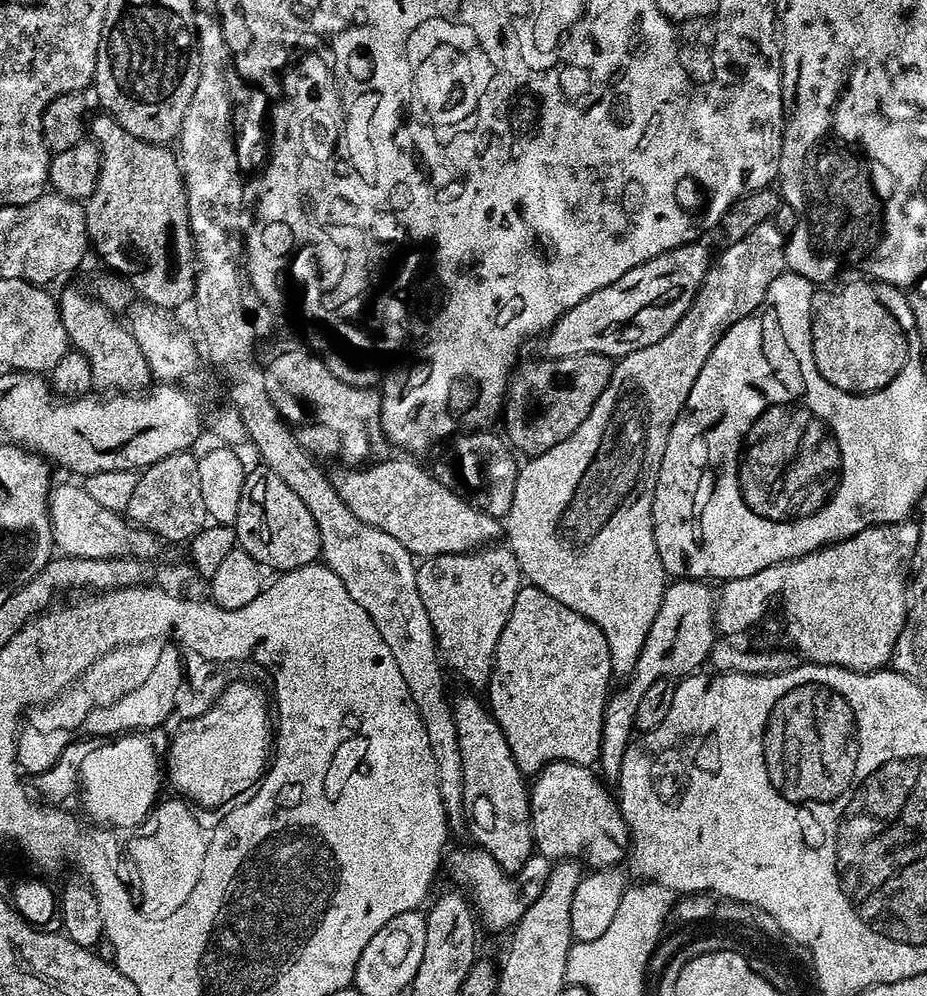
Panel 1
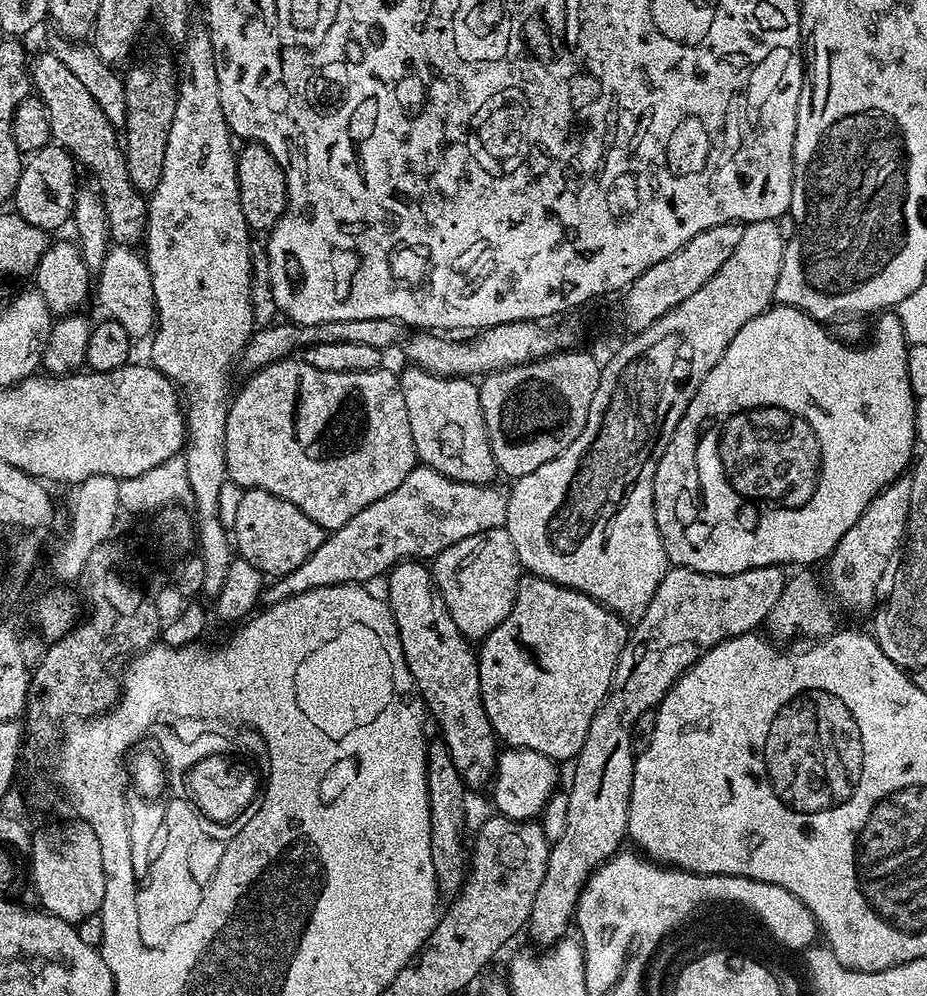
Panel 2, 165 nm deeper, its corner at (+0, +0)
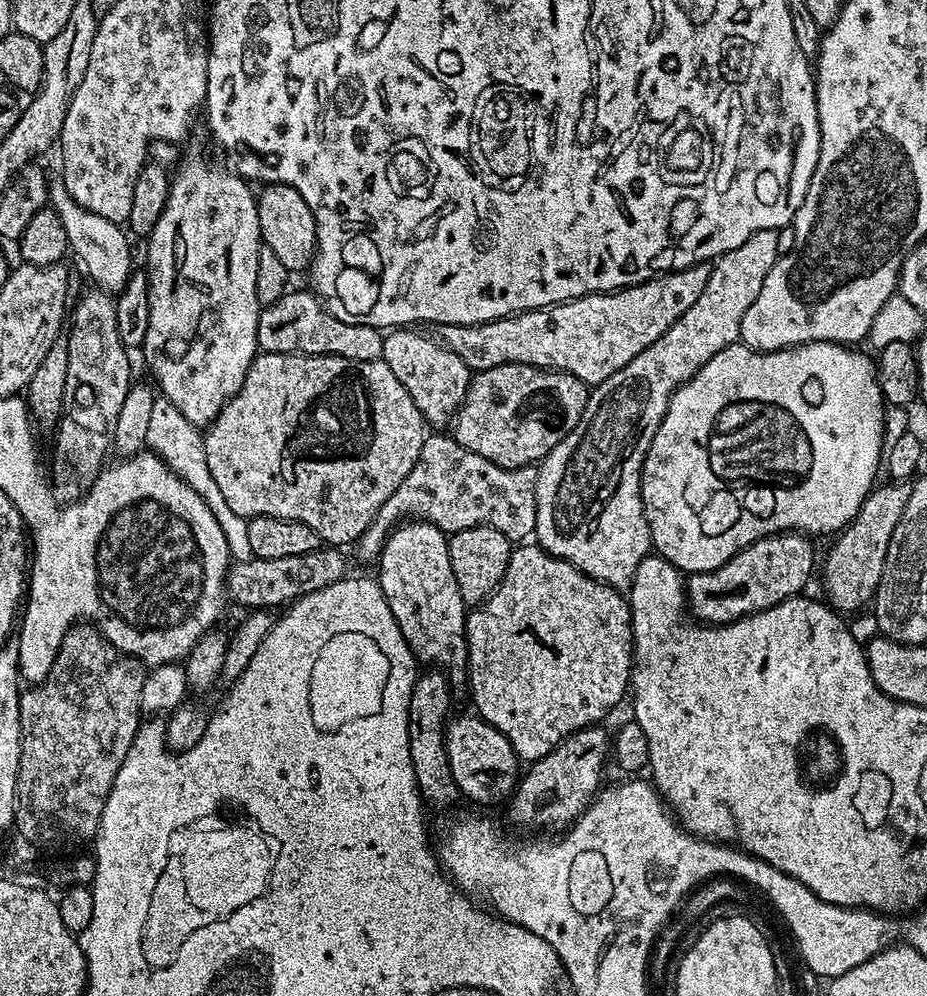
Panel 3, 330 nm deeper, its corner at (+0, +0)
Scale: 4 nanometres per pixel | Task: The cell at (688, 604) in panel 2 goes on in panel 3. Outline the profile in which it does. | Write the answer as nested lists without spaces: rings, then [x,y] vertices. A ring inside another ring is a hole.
[[[781,532],[775,536],[767,536],[750,546],[746,546],[734,558],[730,558],[722,566],[709,572],[693,572],[686,580],[686,604],[697,621],[708,626],[731,624],[744,616],[752,616],[756,612],[766,610],[770,606],[778,606],[791,596],[801,595],[812,576],[812,567],[817,566],[816,556],[812,553],[813,541],[799,532]]]

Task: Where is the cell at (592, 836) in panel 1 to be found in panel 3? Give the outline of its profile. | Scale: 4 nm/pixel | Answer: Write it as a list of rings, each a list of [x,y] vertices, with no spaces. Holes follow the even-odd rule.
[[[453,715],[448,721],[448,729],[444,732],[446,758],[450,758],[450,774],[454,774],[454,782],[465,801],[473,800],[476,804],[496,804],[499,800],[507,801],[516,790],[518,777],[522,772],[521,761],[516,755],[514,746],[510,746],[508,739],[497,728],[481,720],[479,715],[471,715]]]

